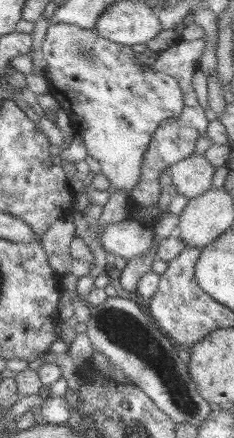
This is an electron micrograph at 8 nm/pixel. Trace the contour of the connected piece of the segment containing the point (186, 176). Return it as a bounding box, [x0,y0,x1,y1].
[166,153,215,199]

